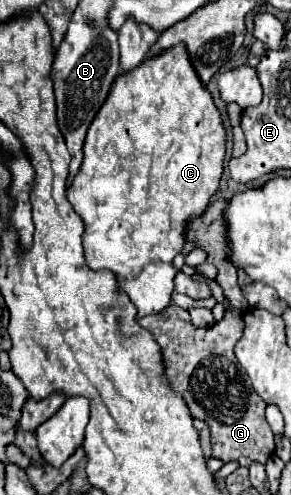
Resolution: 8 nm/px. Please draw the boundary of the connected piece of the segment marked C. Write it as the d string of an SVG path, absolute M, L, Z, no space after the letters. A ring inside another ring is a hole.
M171 47L169 51L165 51L165 55L159 55L157 59L149 59L149 63L143 61L133 71L119 75L119 79L113 83L113 91L109 91L109 99L103 103L101 111L95 115L87 131L83 153L85 157L83 157L81 169L75 175L71 187L67 189L67 199L73 205L73 211L83 219L83 225L85 225L85 233L83 233L85 261L91 269L109 269L111 273L115 273L119 289L129 295L131 303L139 311L139 317L159 313L171 303L171 293L175 289L173 279L177 275L177 269L173 267L173 257L185 245L185 231L187 231L189 221L203 215L203 211L209 205L211 195L219 189L219 179L223 173L223 157L225 157L225 129L221 125L221 113L215 107L205 85L197 79L197 75L193 75L193 67L189 67L189 59L185 59L185 47Z

